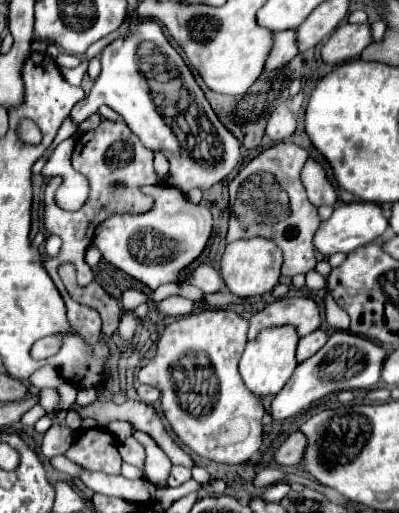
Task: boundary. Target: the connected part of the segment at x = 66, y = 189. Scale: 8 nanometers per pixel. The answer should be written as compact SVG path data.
M70 165L72 175L64 179L64 183L58 189L58 205L62 205L64 209L80 209L82 203L88 197L88 181L84 181L84 177L80 173L76 173Z

